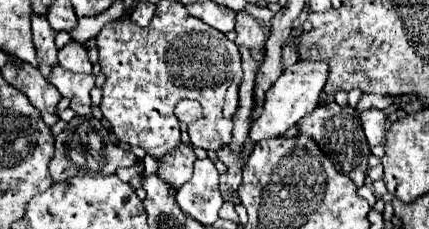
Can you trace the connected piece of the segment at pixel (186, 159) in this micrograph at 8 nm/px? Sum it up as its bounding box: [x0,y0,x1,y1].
[158,144,196,188]

